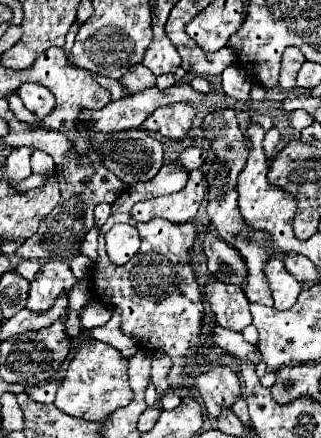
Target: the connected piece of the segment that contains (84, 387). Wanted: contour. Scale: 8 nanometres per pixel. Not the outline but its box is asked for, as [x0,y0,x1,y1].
[54,340,132,420]

